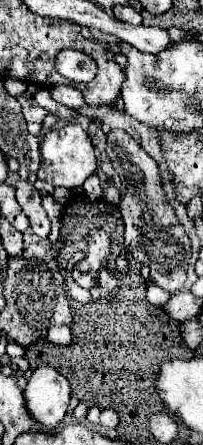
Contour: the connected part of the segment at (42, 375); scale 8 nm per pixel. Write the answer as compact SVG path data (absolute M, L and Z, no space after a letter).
M41 365L29 377L23 397L31 419L47 429L55 429L67 415L69 381L53 367Z

